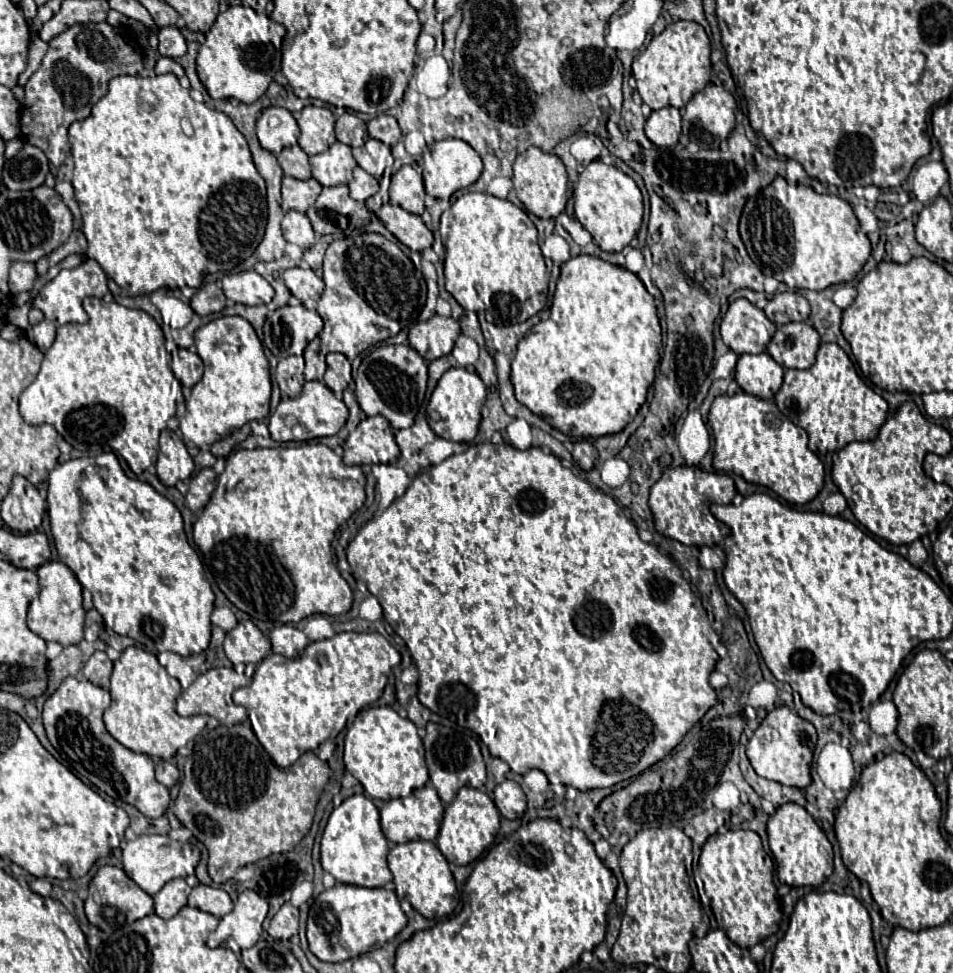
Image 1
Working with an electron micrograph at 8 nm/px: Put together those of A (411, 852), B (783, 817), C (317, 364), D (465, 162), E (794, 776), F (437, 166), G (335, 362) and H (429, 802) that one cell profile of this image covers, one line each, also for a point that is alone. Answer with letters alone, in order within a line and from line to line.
A
B
C
D F
E
G
H

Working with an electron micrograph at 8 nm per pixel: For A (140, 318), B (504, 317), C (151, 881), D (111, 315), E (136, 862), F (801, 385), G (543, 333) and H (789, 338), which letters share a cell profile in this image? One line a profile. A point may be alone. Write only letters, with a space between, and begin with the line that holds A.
A D
B
C E
F
G
H

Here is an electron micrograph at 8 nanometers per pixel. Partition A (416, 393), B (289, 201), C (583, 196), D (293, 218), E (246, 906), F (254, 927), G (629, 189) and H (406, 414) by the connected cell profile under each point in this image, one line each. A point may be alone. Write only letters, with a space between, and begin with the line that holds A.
A H
B
C G
D
E F

